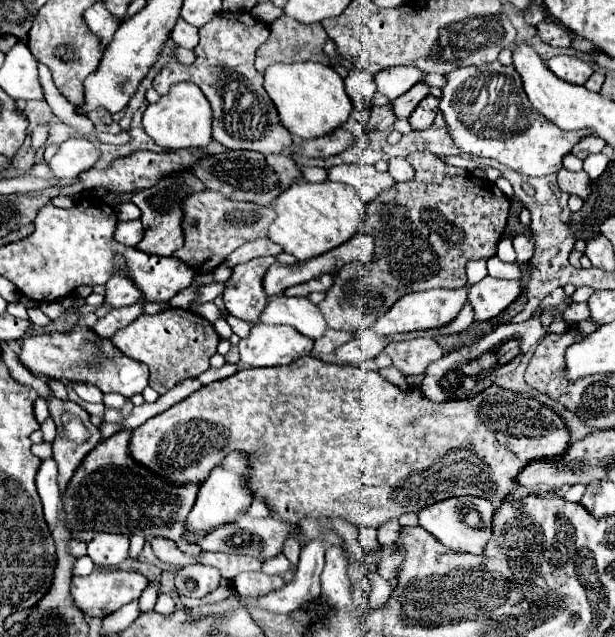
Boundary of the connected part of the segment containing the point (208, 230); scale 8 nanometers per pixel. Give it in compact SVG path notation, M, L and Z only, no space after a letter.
M206 190L192 194L184 204L184 214L198 214L198 220L182 222L184 228L184 246L176 250L172 256L186 262L194 272L212 272L222 260L234 252L244 242L264 238L268 234L270 222L276 218L272 208L264 208L252 202L232 202L226 200L222 194Z

